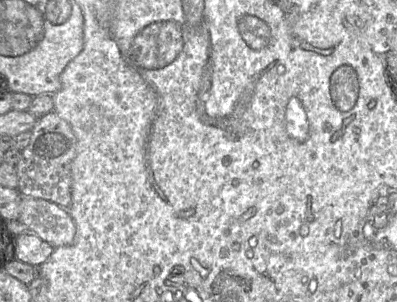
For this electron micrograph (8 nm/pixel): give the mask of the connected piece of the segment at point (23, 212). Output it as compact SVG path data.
M22 196L17 220L54 249L73 243L75 224L68 210L53 202Z

